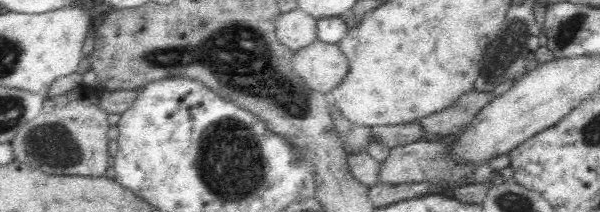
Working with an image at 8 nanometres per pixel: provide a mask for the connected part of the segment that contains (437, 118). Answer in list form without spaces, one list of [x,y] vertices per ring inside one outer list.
[[[467,92],[452,106],[419,120],[420,126],[429,135],[455,134],[455,131],[471,126],[475,116],[494,98],[494,92]]]

